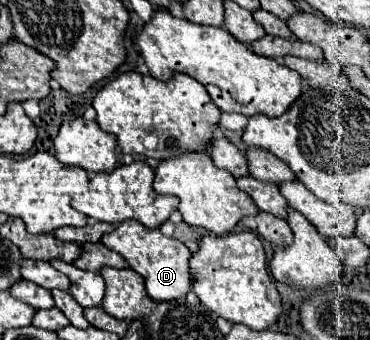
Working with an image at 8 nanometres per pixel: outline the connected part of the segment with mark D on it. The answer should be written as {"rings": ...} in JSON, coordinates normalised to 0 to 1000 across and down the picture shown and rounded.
{"rings":[[[335,650],[314,668],[308,685],[281,691],[276,715],[324,744],[346,785],[357,797],[368,797],[373,809],[389,815],[395,826],[395,862],[405,879],[438,891],[438,885],[476,885],[476,879],[497,879],[514,856],[514,832],[519,832],[519,803],[514,803],[514,738],[497,715],[486,715],[481,703],[459,703],[449,691],[438,691],[427,674],[405,679],[389,662],[378,662],[373,650]]]}

